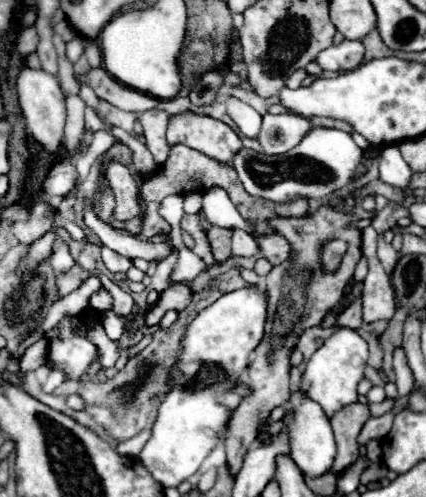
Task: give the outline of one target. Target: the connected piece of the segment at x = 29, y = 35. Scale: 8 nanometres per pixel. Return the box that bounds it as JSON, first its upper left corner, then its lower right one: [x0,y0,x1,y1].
[16,26,40,56]

